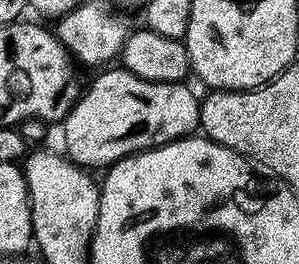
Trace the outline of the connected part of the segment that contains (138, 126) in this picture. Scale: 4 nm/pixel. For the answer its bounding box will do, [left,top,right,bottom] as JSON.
[60,68,199,168]

